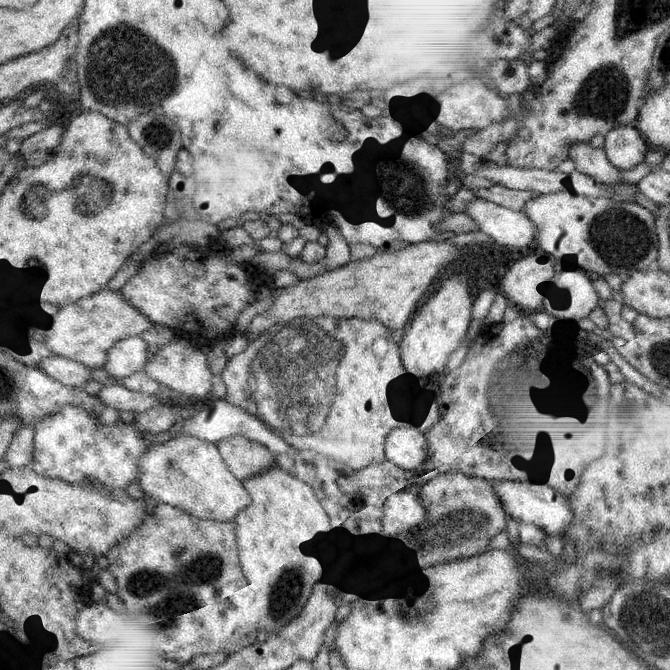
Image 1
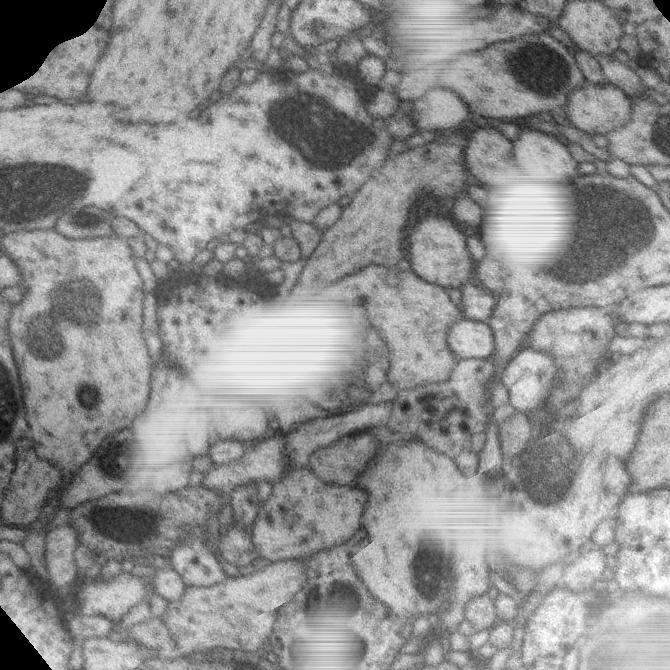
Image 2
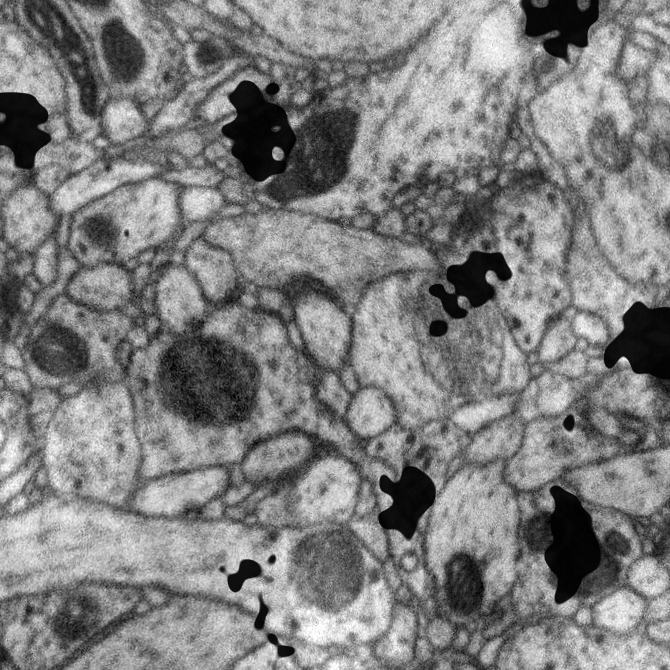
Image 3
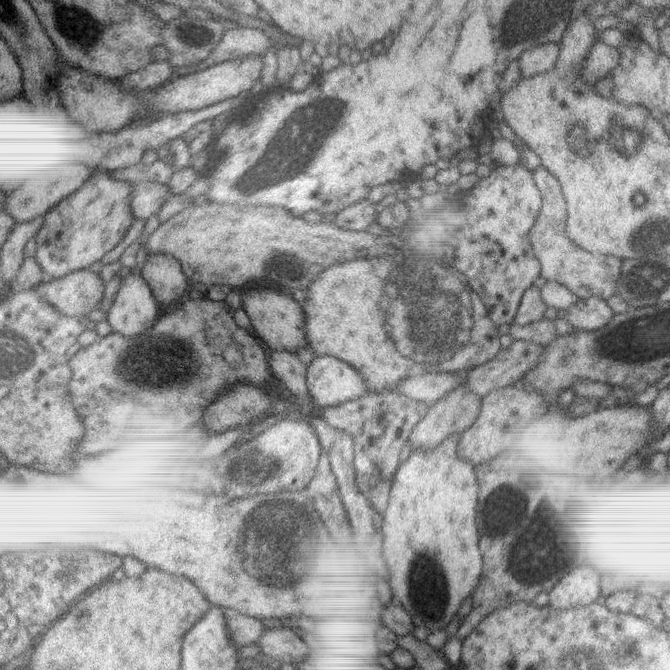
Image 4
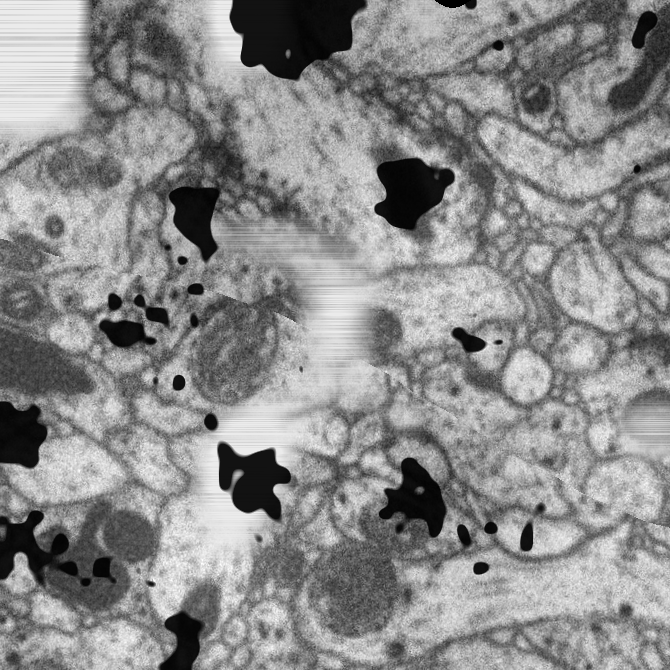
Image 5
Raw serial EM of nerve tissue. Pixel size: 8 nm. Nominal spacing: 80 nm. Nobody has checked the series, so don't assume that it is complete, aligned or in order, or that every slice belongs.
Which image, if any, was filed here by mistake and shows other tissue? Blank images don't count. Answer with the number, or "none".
none

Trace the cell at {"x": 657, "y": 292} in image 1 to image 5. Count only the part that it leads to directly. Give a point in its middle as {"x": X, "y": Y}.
{"x": 578, "y": 350}

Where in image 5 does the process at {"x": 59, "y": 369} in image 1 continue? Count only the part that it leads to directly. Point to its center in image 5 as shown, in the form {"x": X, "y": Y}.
{"x": 71, "y": 333}

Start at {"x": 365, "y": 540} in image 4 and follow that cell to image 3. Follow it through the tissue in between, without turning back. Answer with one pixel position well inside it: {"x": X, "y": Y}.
{"x": 199, "y": 402}

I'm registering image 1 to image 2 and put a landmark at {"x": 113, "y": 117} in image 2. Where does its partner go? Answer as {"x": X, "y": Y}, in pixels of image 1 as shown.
{"x": 235, "y": 31}

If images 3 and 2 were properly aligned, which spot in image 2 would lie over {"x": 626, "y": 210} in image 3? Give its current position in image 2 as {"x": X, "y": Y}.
{"x": 116, "y": 355}

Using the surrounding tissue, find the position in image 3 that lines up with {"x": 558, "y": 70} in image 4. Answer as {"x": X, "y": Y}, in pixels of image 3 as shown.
{"x": 582, "y": 67}

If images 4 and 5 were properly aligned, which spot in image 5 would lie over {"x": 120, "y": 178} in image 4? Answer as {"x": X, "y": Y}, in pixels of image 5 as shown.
{"x": 561, "y": 239}

